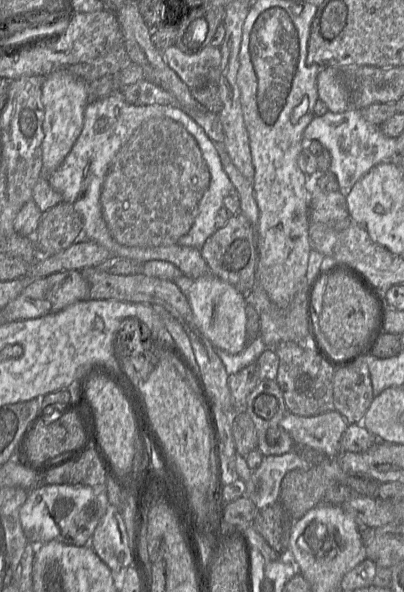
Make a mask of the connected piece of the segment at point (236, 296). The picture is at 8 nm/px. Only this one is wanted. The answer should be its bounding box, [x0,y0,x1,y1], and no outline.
[187,275,247,354]

